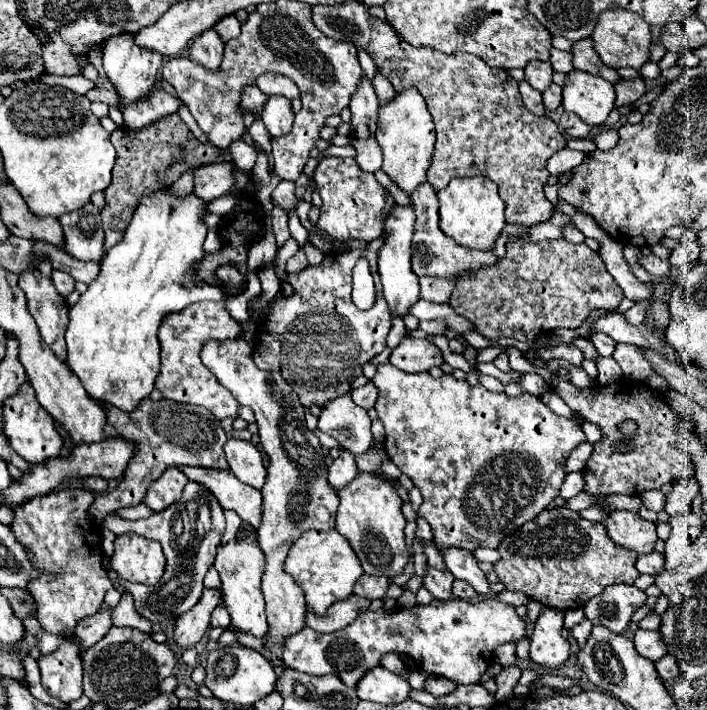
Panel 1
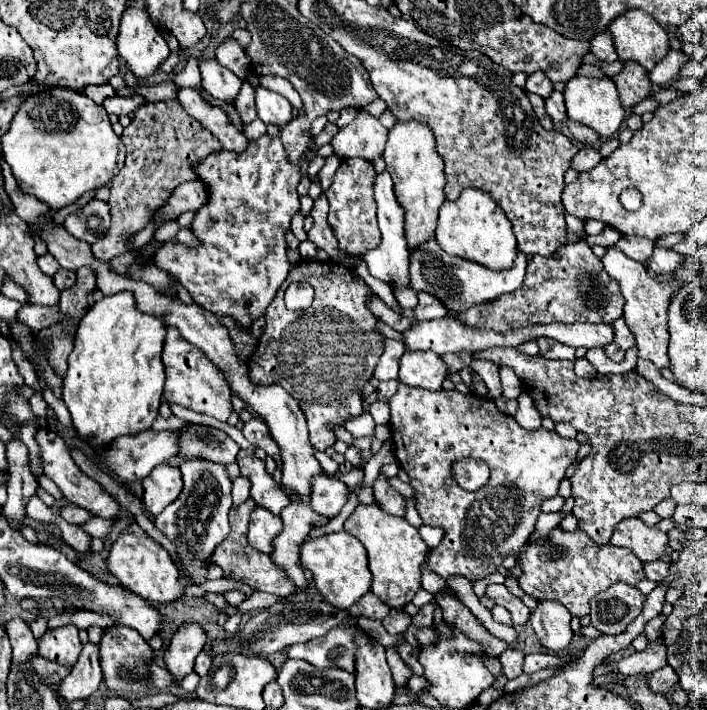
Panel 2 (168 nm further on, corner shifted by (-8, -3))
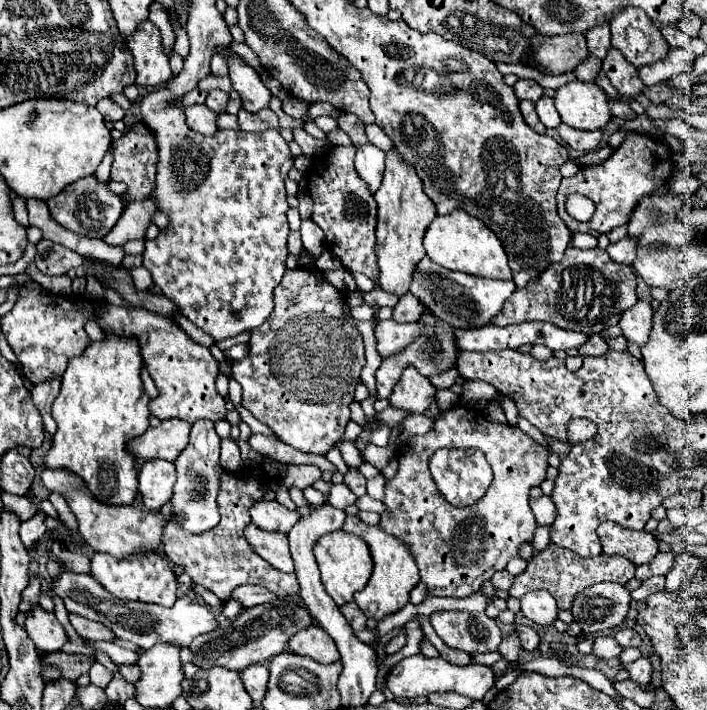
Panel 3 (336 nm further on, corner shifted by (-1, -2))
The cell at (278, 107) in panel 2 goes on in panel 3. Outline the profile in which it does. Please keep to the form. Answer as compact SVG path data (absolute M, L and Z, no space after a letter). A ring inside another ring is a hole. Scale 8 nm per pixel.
M237 55L229 57L229 77L231 77L233 89L241 95L245 111L257 113L261 109L269 109L271 91L261 83L255 69L243 63Z

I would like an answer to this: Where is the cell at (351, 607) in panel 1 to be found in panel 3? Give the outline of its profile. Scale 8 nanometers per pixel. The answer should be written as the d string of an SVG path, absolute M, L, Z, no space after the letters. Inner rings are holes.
M275 599L273 603L263 603L251 609L243 609L241 615L231 621L227 629L215 629L213 633L205 633L197 637L189 649L193 651L193 663L199 669L211 669L217 665L223 665L227 669L247 669L249 665L263 663L265 659L273 659L277 653L281 653L287 647L289 637L293 633L307 629L313 625L313 617L309 609L305 609L301 603L289 601L289 599Z

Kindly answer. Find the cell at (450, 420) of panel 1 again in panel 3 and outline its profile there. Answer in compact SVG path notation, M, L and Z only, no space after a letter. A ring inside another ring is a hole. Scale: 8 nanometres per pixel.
M463 403L441 411L431 431L413 435L397 447L399 471L385 485L383 503L389 507L389 513L381 515L379 525L411 547L421 581L431 595L469 597L495 571L505 569L509 559L517 557L521 543L533 539L537 521L529 507L529 491L545 481L549 453L547 445L537 443L521 429L493 423L483 411ZM439 447L475 447L485 453L493 469L493 483L477 505L459 509L449 505L435 489L427 461Z

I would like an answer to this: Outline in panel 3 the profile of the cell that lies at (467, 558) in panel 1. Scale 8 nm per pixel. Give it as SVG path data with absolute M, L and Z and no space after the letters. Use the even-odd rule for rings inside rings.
M515 625L515 629L519 633L523 649L535 651L539 647L539 635L537 635L537 631L533 627L529 627L529 625Z

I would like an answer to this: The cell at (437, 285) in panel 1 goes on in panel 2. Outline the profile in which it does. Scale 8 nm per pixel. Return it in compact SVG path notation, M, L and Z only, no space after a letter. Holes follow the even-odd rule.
M418 294L418 306L414 308L414 318L416 320L434 320L444 316L444 306L436 302L430 294Z

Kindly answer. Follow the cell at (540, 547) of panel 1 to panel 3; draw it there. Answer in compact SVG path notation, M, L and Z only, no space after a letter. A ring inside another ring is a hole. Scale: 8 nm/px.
M549 543L541 553L537 553L533 559L527 561L525 571L515 577L513 587L509 589L509 595L519 599L529 591L545 589L555 597L559 609L571 611L577 593L581 593L585 587L595 585L599 581L617 581L617 583L625 585L633 577L635 577L635 565L627 557L609 557L609 555L601 553L597 557L593 557L593 559L591 557L581 559L569 549L561 549L561 547L555 547L553 543Z

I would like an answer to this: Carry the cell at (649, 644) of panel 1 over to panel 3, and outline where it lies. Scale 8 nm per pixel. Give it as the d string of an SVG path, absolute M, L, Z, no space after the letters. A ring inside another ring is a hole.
M639 657L637 661L633 661L633 665L625 665L625 669L629 671L629 677L641 685L649 685L651 681L651 673L653 673L653 667L651 667L651 659L649 657Z

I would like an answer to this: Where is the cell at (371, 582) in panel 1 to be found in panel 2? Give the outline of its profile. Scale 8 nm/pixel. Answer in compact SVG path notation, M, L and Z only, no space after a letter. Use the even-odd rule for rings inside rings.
M364 594L350 610L350 616L352 618L360 618L360 616L366 616L366 618L372 618L372 620L384 620L390 612L388 606L384 606L384 602L380 602L374 594Z

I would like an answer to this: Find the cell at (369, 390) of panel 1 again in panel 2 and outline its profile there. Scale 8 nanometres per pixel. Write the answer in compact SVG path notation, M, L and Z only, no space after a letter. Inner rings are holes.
M380 382L380 386L378 386L378 400L380 402L388 402L394 394L396 394L396 390L398 390L398 382Z

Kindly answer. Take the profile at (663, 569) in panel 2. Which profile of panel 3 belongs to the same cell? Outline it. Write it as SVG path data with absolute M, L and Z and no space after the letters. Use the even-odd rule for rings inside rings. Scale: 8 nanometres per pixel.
M667 551L667 553L657 553L647 565L637 567L637 571L639 571L637 577L647 579L647 577L651 577L651 575L667 575L667 571L671 569L673 563L675 563L675 555L673 555L671 551Z

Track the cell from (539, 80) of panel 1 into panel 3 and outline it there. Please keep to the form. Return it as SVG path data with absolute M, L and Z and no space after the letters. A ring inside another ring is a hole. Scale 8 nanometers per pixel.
M519 79L515 83L515 95L517 99L529 99L535 103L543 95L543 87L533 79Z

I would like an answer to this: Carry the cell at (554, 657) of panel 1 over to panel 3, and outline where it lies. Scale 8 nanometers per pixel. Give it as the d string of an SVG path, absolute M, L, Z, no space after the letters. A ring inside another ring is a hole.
M531 591L521 597L521 611L525 617L541 627L549 627L557 621L559 607L547 591Z

